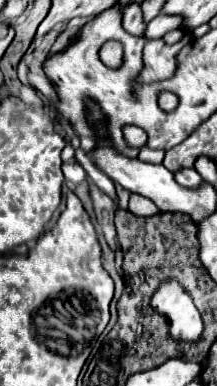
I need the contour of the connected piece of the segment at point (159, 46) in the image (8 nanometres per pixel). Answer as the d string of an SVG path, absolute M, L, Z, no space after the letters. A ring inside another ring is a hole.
M190 34L176 44L169 46L163 40L147 40L143 50L143 70L139 72L139 82L159 82L170 78L175 72L175 56L192 40Z

